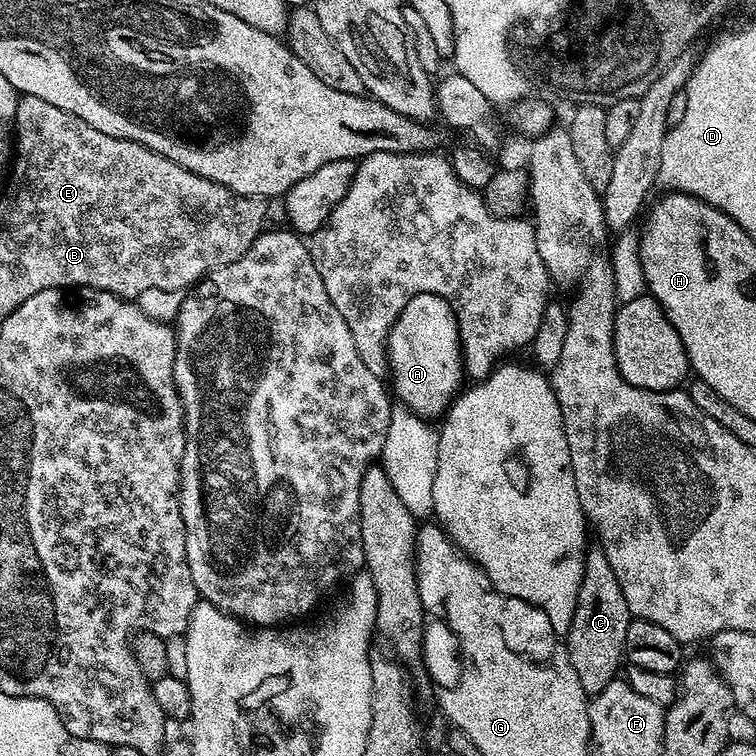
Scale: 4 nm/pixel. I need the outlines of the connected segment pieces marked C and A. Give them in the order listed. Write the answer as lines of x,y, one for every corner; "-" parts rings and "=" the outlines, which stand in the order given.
598,546
589,547
584,553
578,602
574,606
574,618
566,637
570,666
574,666
574,674
578,674
578,682
582,682
582,690
589,698
606,690
611,680
617,679
619,672
616,671
626,660
626,630
630,630
632,619
634,617
626,606
622,586
618,586
618,578
614,578
614,570
610,562
606,562
606,554
=
418,294
406,302
404,309
398,314
394,326
388,331
388,372
392,376
390,388
400,399
399,403
416,416
432,418
440,416
448,408
448,403
456,396
460,383
466,380
466,369
460,350
460,326
456,322
456,313
452,305
441,296
434,294

